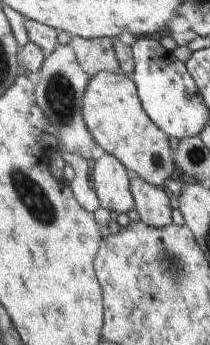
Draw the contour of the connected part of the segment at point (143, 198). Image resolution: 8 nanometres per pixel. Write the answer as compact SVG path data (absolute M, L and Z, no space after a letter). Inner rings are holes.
M130 175L130 192L135 210L141 221L154 228L170 226L172 222L172 206L170 198L162 187L152 186L138 175Z

